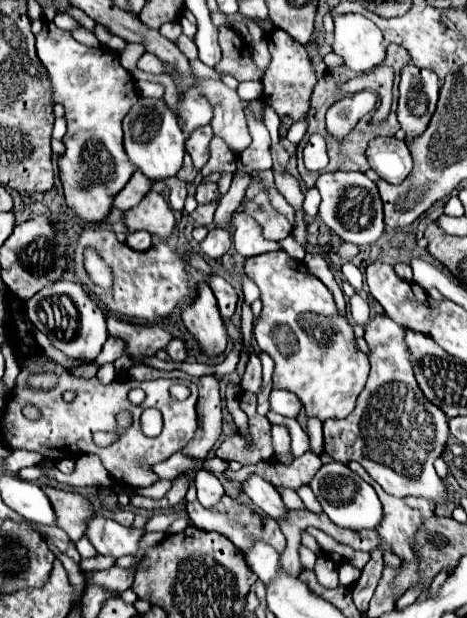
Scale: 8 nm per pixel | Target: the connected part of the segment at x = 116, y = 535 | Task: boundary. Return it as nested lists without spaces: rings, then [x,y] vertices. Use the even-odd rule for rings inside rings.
[[[95,515],[93,519],[89,519],[85,535],[91,539],[97,553],[109,557],[123,557],[137,553],[137,543],[143,535],[143,529],[131,529],[119,525],[117,521]]]

